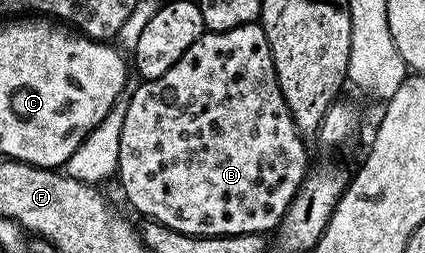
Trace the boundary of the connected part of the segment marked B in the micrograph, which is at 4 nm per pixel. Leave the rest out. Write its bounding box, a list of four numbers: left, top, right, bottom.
[114,22,310,237]

